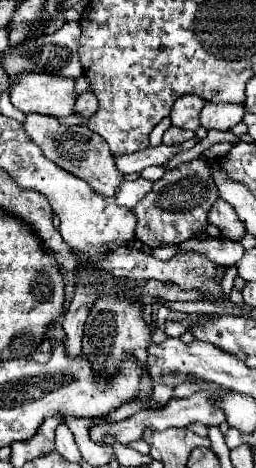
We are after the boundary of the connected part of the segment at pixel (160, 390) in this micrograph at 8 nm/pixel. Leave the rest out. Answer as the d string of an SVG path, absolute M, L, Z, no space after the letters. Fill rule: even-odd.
M157 384L151 394L151 402L155 402L155 404L167 404L171 398L173 398L173 388L163 386L163 384Z

